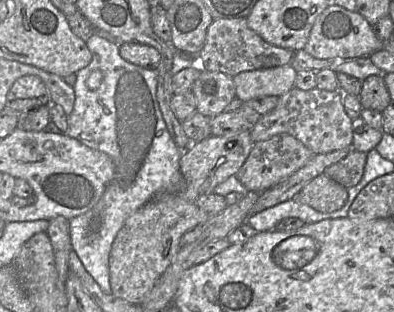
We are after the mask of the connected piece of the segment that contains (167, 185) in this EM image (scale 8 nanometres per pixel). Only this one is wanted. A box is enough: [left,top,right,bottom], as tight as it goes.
[64,34,182,294]

